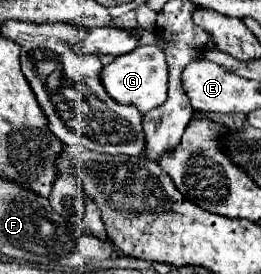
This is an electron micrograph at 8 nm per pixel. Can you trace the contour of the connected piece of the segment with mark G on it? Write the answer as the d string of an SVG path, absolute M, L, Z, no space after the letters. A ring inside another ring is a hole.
M137 46L129 54L117 56L111 64L101 70L101 82L107 94L119 102L135 106L141 114L161 106L167 98L167 62L165 54L157 46Z

